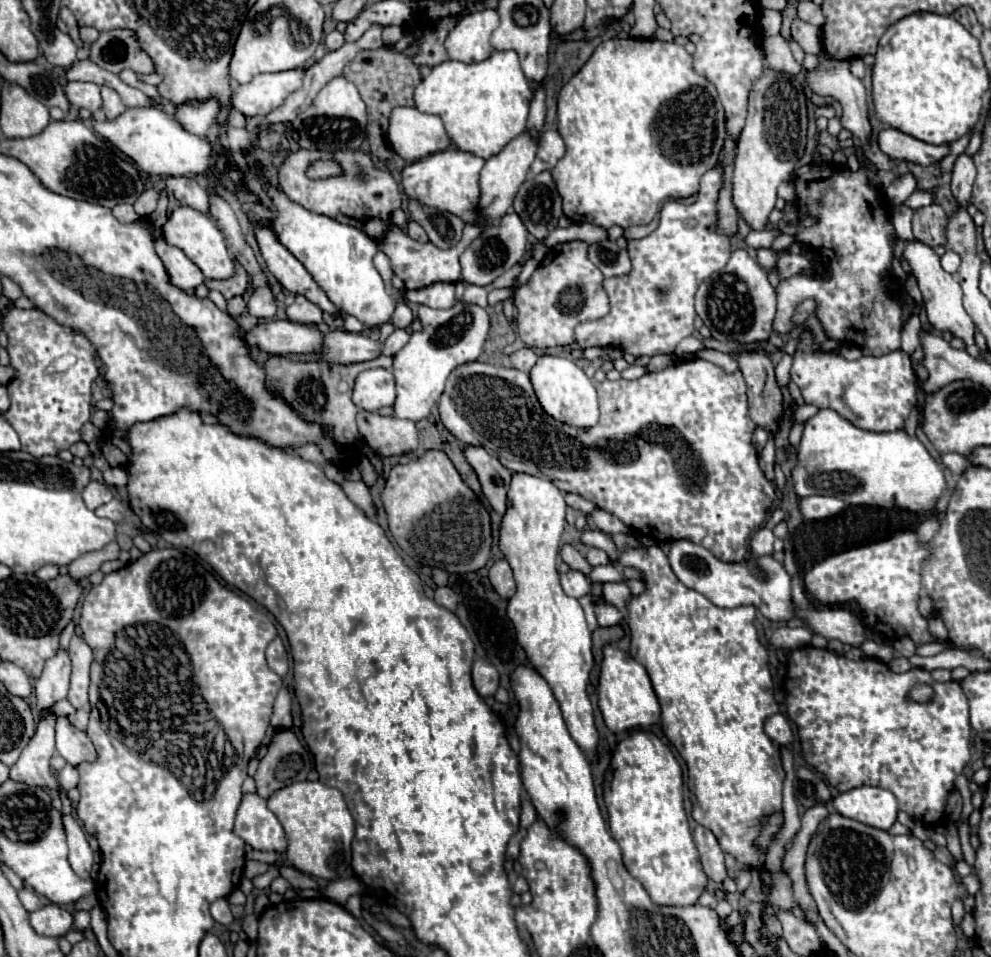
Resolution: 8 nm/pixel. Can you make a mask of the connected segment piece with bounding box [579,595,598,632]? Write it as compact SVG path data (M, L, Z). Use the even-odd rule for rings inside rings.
M586 595L579 599L579 603L581 604L584 610L584 614L587 620L589 630L593 632L598 627L597 618L594 609L595 602L592 600L591 596Z

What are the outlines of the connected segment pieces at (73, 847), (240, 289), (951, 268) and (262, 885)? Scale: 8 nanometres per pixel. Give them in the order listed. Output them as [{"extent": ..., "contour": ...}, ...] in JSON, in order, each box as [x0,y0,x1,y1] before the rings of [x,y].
[{"extent":[64,816,94,880],"contour":[[[64,816],[64,828],[68,836],[68,848],[70,848],[70,866],[82,880],[90,880],[94,854],[88,844],[88,838],[82,826],[74,820],[74,816]]]},{"extent":[204,260,248,300],"contour":[[[234,260],[236,264],[236,274],[228,280],[206,280],[204,284],[210,290],[220,290],[224,294],[226,300],[230,300],[232,296],[242,296],[246,294],[246,286],[248,286],[248,274],[244,272],[244,268]]]},{"extent":[942,252,960,274],"contour":[[[946,252],[946,254],[942,256],[942,268],[944,268],[946,272],[954,274],[954,272],[958,270],[958,266],[960,266],[960,256],[958,256],[956,252]]]},{"extent":[252,866,279,890],"contour":[[[272,866],[266,873],[252,879],[254,888],[261,890],[268,889],[275,876],[279,875],[278,869]]]}]

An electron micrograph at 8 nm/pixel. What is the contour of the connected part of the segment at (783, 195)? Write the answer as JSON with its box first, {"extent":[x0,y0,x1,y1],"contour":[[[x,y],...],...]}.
{"extent":[776,181,796,210],"contour":[[[784,181],[778,189],[778,199],[776,202],[776,208],[783,210],[786,202],[794,202],[796,200],[795,187],[792,181]]]}

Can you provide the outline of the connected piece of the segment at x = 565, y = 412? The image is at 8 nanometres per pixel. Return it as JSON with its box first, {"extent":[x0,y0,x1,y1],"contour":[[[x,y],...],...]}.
{"extent":[530,354,598,428],"contour":[[[550,354],[540,356],[534,368],[530,370],[530,380],[538,396],[538,402],[552,418],[570,426],[578,426],[578,428],[594,426],[598,422],[596,388],[592,380],[584,374],[584,370],[572,360],[562,358],[562,356],[550,356]]]}

